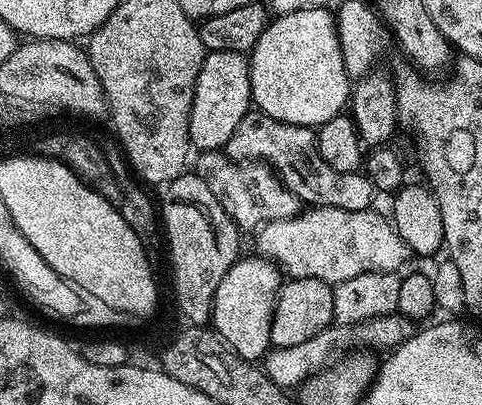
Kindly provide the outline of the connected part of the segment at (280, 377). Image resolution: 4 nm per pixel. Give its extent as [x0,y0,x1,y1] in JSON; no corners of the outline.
[263,311,415,389]

